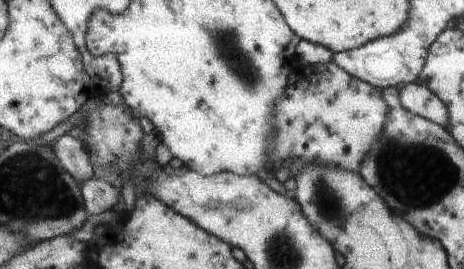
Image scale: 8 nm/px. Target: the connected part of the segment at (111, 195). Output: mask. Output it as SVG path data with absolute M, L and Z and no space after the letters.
M102 175L94 176L92 180L81 183L82 192L91 215L104 214L112 211L122 200L122 194L116 186L112 186Z

